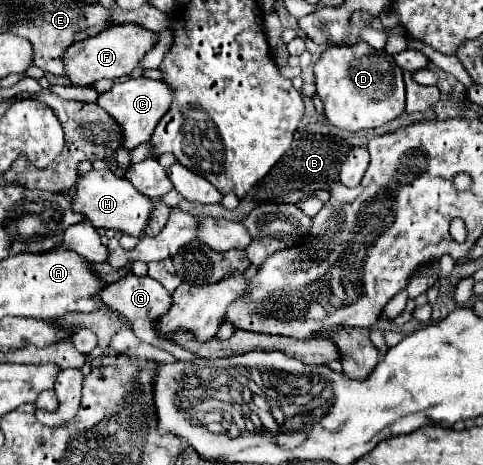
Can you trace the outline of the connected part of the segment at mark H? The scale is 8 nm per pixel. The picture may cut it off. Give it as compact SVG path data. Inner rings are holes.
M90 170L86 174L80 174L76 180L76 194L66 196L72 200L72 208L86 216L94 228L112 228L130 236L140 236L152 208L152 200L148 196L140 194L128 180L116 178L108 170Z

